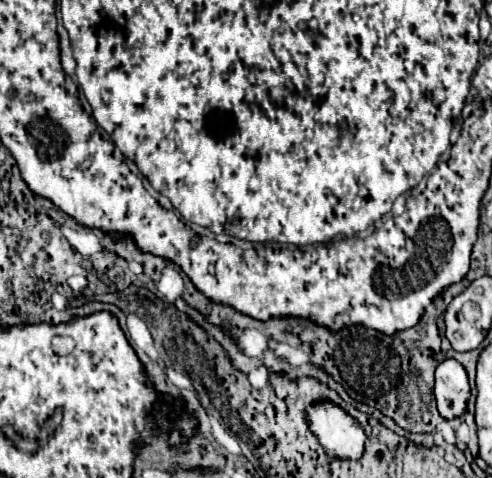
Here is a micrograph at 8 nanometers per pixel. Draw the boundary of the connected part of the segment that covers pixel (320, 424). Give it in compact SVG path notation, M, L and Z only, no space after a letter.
M322 402L308 408L308 420L312 432L330 456L356 460L364 452L366 434L342 408Z

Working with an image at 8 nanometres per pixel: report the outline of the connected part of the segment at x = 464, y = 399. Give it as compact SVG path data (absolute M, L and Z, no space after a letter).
M444 360L436 368L434 396L442 418L452 420L460 418L466 412L470 400L470 382L466 368L458 360Z

